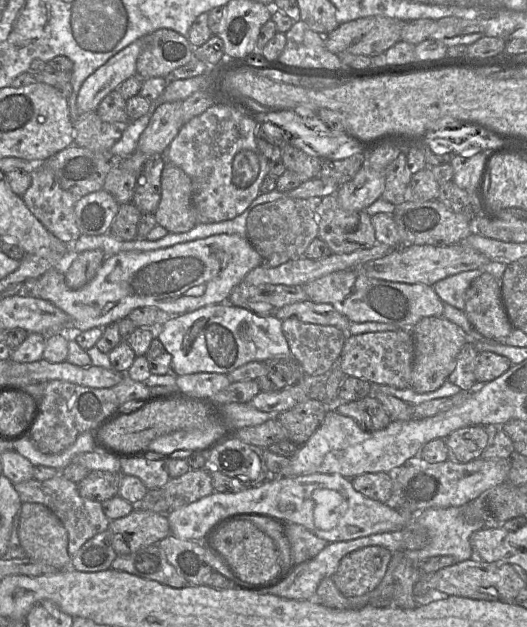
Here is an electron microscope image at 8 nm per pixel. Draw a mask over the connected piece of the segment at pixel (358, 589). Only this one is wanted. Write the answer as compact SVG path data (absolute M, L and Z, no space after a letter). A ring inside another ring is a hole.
M368 546L345 555L332 579L345 597L362 596L381 583L392 552L382 546Z

